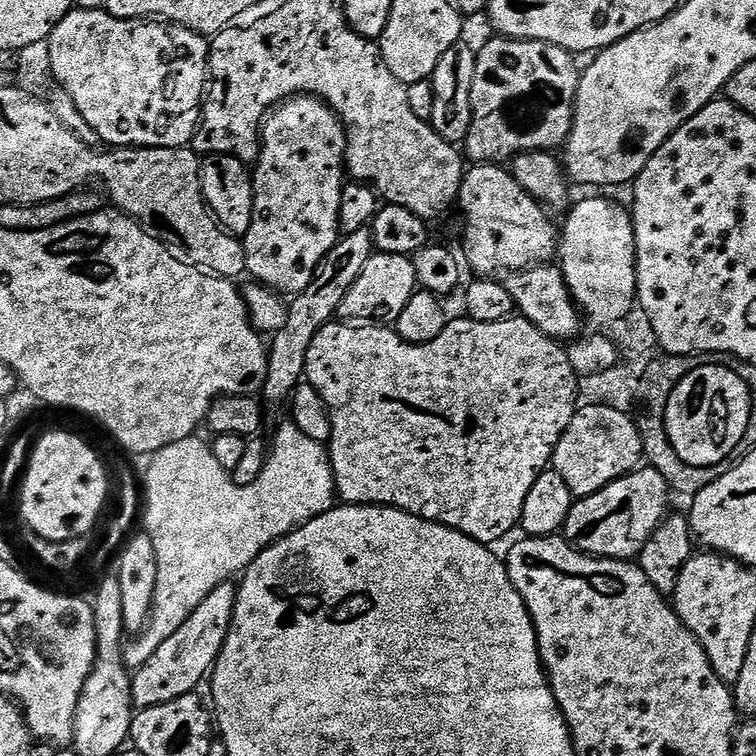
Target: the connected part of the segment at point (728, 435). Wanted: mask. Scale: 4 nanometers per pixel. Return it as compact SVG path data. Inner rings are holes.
M704 364L701 368L696 368L693 372L686 373L684 377L679 377L679 379L676 380L675 390L670 393L668 402L664 405L663 415L670 442L674 446L674 450L678 450L678 458L682 458L682 462L686 462L695 468L714 468L723 465L723 460L726 459L736 447L739 449L741 445L743 445L746 430L754 418L754 412L752 412L752 396L754 396L753 389L748 388L746 382L742 382L742 378L738 378L738 374L734 374L731 367L725 365L723 368L720 364Z

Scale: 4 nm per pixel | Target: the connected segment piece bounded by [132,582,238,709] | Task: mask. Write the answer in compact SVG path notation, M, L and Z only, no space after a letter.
M235 583L219 584L202 601L202 606L150 654L150 658L132 672L132 702L137 709L150 706L162 706L162 702L174 702L174 698L182 698L186 694L196 692L199 684L209 679L216 667L222 646L228 637L232 625L232 616L236 613Z

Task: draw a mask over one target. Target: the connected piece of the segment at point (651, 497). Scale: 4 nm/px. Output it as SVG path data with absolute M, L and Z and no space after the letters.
M641 466L630 475L610 482L610 486L577 499L564 523L563 539L587 556L631 561L639 557L656 527L669 515L668 496L670 489L662 474L651 466Z

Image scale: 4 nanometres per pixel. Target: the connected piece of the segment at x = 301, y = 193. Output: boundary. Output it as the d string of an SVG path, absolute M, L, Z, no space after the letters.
M294 96L284 101L265 119L260 137L260 157L252 172L252 221L250 230L246 230L242 238L244 266L253 281L280 294L297 294L310 286L331 248L342 236L340 207L346 183L346 149L348 139L344 133L344 124L336 111L316 96Z

